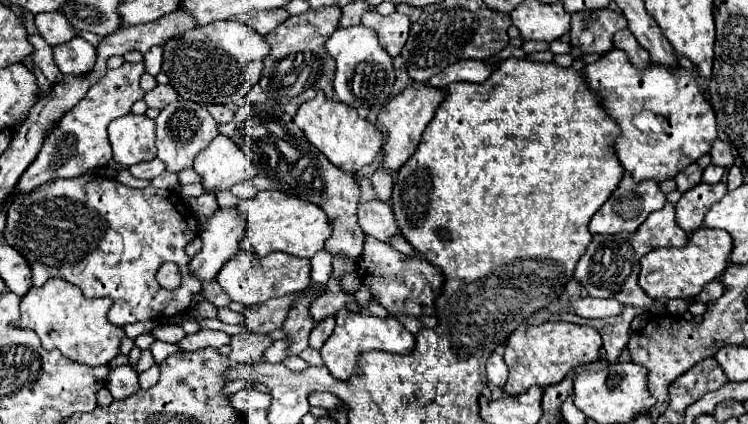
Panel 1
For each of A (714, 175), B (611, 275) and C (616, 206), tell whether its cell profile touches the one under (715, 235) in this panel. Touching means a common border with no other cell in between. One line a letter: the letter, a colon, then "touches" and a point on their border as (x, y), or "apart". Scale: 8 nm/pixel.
A: apart
B: touches (646, 254)
C: apart

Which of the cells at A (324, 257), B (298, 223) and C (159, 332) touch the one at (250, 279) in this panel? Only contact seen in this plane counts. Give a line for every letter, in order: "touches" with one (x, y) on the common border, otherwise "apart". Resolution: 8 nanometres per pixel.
A: touches (310, 270)
B: touches (281, 252)
C: apart

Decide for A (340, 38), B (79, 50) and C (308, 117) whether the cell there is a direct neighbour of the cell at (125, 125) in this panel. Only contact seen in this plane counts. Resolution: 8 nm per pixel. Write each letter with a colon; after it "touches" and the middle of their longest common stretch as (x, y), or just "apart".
A: apart
B: apart
C: apart

